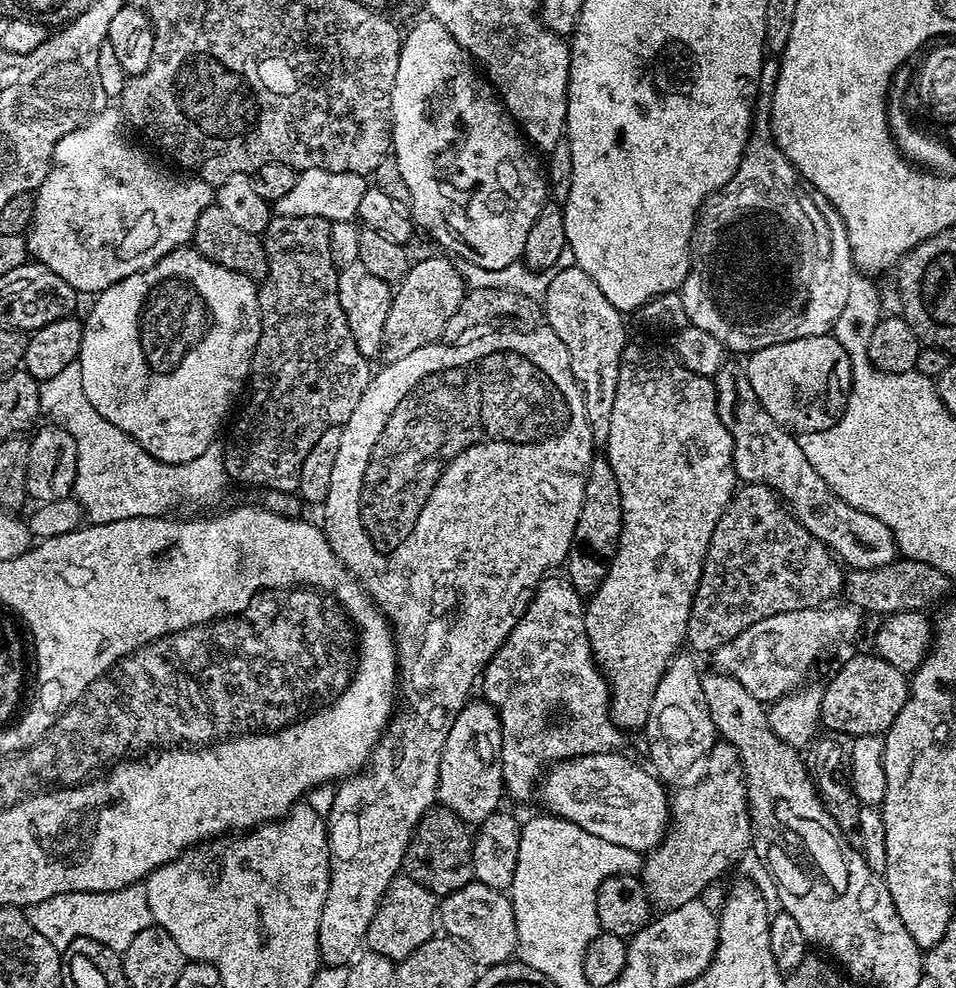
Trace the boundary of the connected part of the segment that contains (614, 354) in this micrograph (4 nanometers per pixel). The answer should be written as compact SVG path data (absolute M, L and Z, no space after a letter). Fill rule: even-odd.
M575 266L555 272L551 273L553 276L548 289L544 288L542 292L543 319L547 327L552 328L554 334L558 334L558 338L562 338L568 347L574 378L584 386L600 384L596 388L596 396L607 401L610 396L609 386L616 383L616 374L626 347L625 317L614 306L610 306L610 302L606 302L606 294L598 290L590 274Z

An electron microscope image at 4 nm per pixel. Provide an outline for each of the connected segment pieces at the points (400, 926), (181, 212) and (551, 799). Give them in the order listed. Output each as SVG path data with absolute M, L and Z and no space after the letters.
M403 874L397 875L390 882L384 896L380 899L378 910L368 927L366 944L371 951L384 955L386 959L399 962L418 946L431 940L438 928L438 900L430 890L426 890L418 882L414 882Z
M109 106L89 124L66 134L56 143L48 177L40 183L36 197L36 213L30 229L30 252L39 263L66 281L77 293L105 292L130 274L154 267L166 254L187 245L196 235L196 223L214 200L213 185L198 174L175 176L163 168L150 153L131 144L120 129L122 112Z
M619 751L598 753L557 763L546 776L548 804L552 807L549 809L559 817L577 823L590 834L596 834L603 841L648 854L660 847L670 827L670 796L664 793L665 785L647 767L639 768L634 761L622 755Z

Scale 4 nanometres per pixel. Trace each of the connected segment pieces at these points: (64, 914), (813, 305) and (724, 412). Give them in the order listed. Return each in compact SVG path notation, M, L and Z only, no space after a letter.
M143 883L114 892L67 892L54 898L31 905L26 912L30 926L46 938L55 948L67 949L72 940L84 936L97 940L110 950L123 952L142 934L142 930L153 927L152 911L148 901L148 890Z
M772 54L765 55L756 91L752 131L744 148L744 157L734 178L730 178L719 195L709 199L699 213L699 227L693 231L690 241L688 276L678 292L685 304L689 325L706 330L726 349L743 354L757 352L778 342L790 342L794 338L829 335L847 304L848 284L854 279L853 273L838 272L828 264L818 268L822 260L814 256L812 230L800 211L800 205L794 200L792 176L797 173L796 166L777 146L772 134L772 99L779 74L779 59Z
M727 361L714 378L719 417L732 440L737 477L745 483L763 483L775 489L800 524L827 545L849 569L862 570L892 563L898 556L895 536L874 515L850 506L825 484L802 453L797 437L766 414L747 373Z

